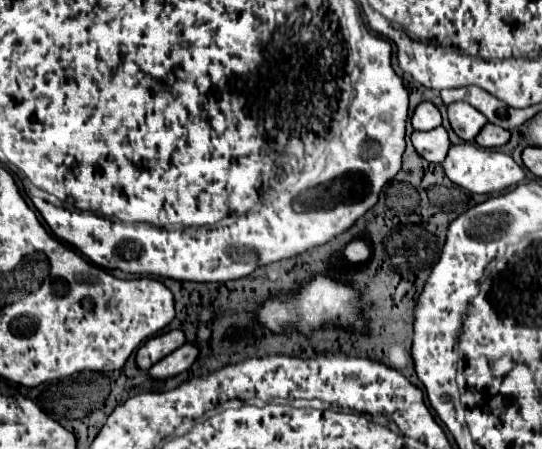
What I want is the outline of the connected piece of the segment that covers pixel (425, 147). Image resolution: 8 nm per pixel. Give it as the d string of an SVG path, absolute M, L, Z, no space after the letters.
M437 126L429 132L413 132L411 134L411 142L415 146L415 150L429 162L443 162L443 158L447 156L447 150L449 150L449 136L447 136L447 130L443 126Z

